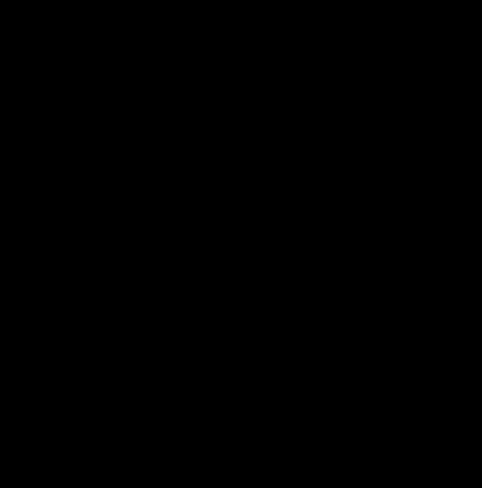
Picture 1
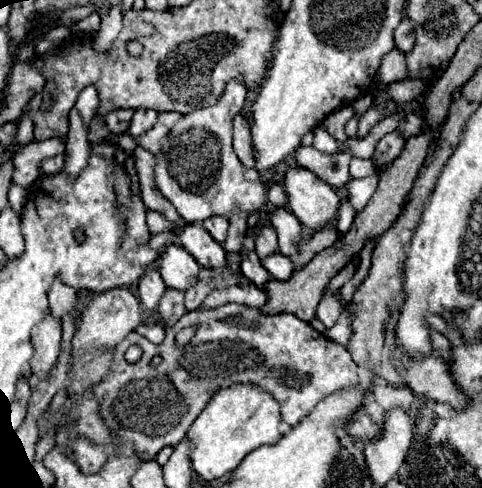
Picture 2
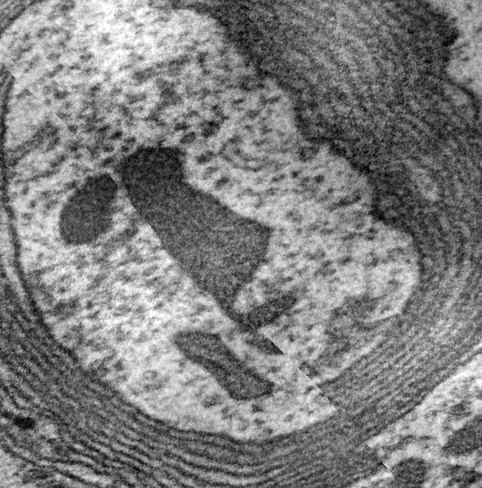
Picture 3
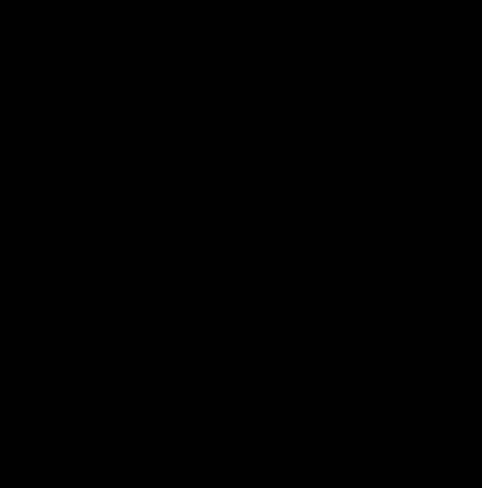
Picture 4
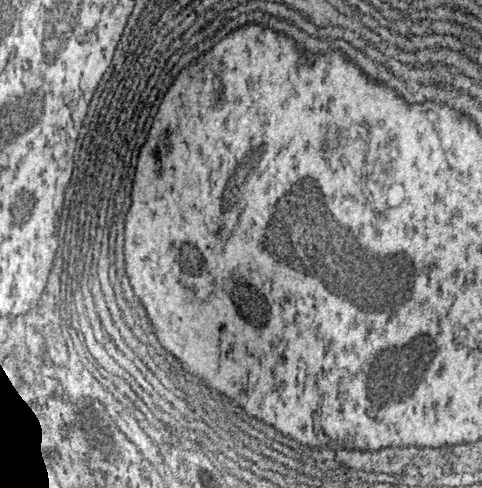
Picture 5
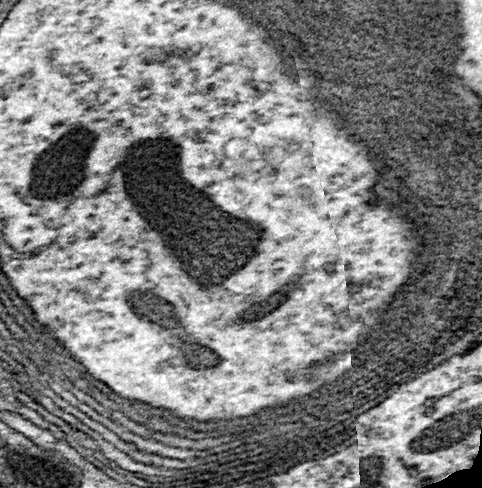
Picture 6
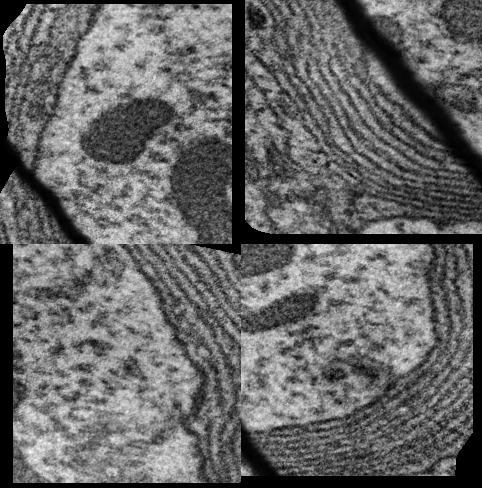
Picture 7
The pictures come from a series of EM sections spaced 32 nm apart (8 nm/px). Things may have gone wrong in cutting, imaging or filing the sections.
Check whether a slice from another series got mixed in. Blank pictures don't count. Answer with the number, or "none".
2

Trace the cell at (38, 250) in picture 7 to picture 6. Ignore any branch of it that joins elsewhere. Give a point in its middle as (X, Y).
(182, 279)

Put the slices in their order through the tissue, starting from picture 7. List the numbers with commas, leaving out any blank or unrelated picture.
7, 5, 6, 3

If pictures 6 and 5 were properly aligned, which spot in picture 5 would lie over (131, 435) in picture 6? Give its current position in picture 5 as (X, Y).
(122, 339)

